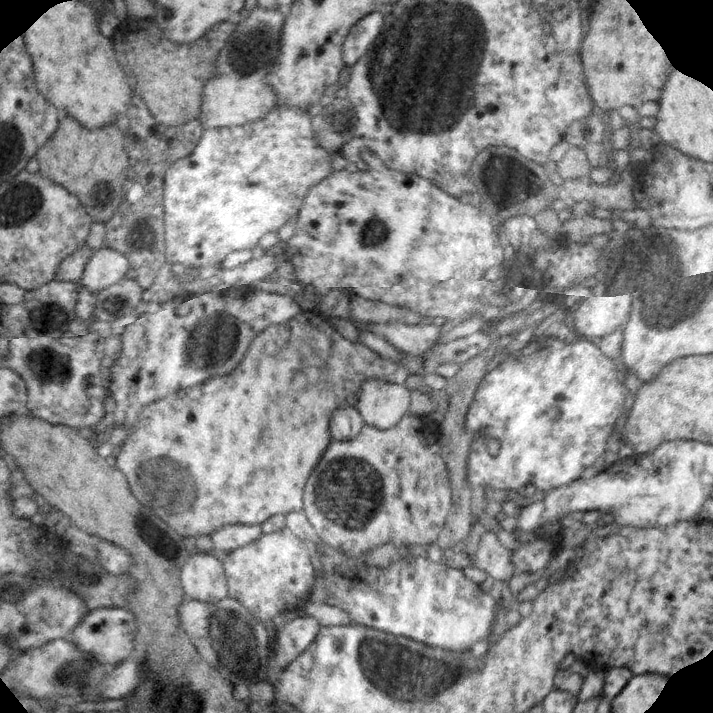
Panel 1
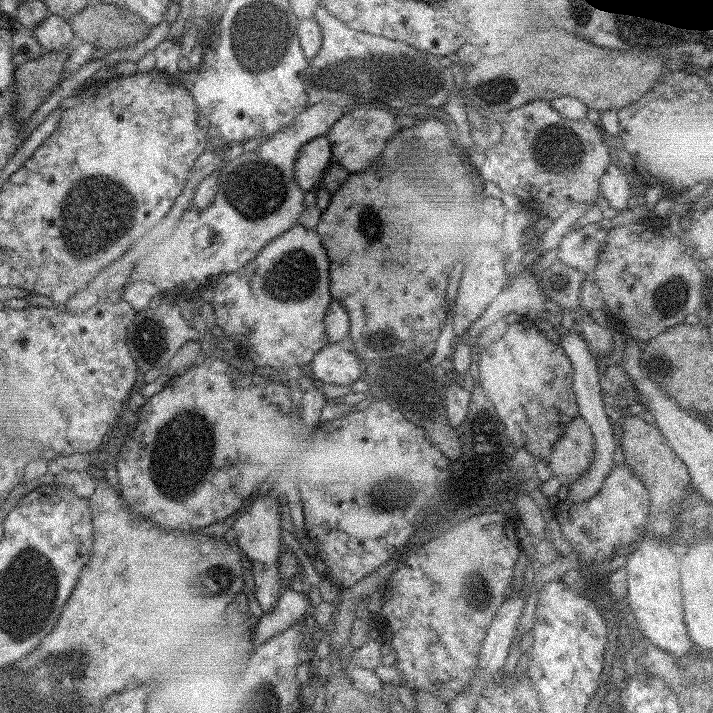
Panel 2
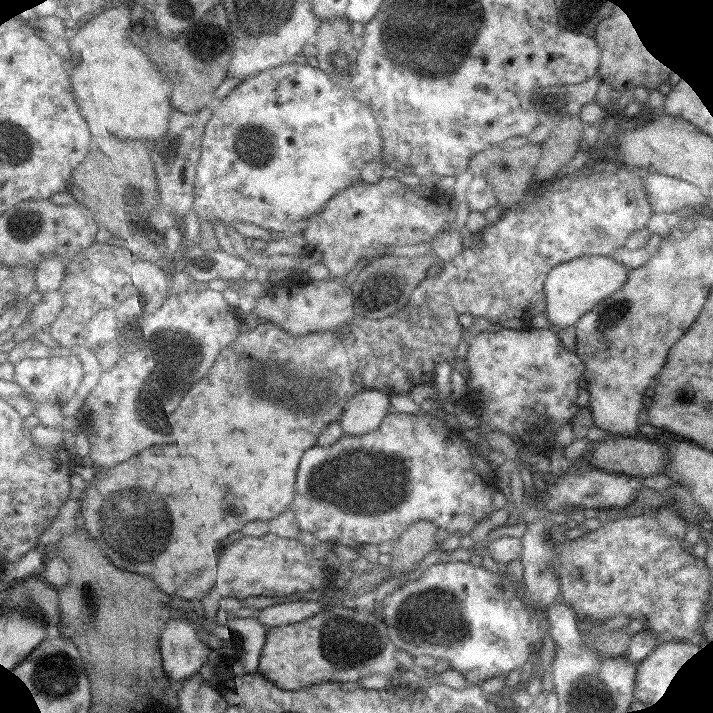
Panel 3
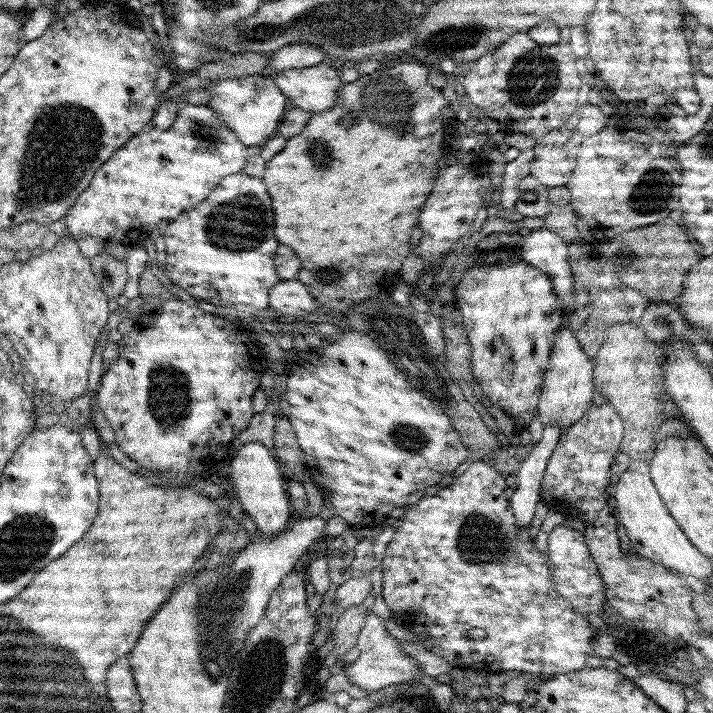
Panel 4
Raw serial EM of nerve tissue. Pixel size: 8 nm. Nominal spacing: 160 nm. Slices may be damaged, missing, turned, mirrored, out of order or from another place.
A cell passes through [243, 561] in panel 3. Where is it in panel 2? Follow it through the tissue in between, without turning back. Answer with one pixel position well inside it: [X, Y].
[315, 159]

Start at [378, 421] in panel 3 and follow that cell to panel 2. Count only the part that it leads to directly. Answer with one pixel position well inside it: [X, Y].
[335, 365]

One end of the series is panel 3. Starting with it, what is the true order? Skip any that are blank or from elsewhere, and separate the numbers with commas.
3, 1, 4, 2

